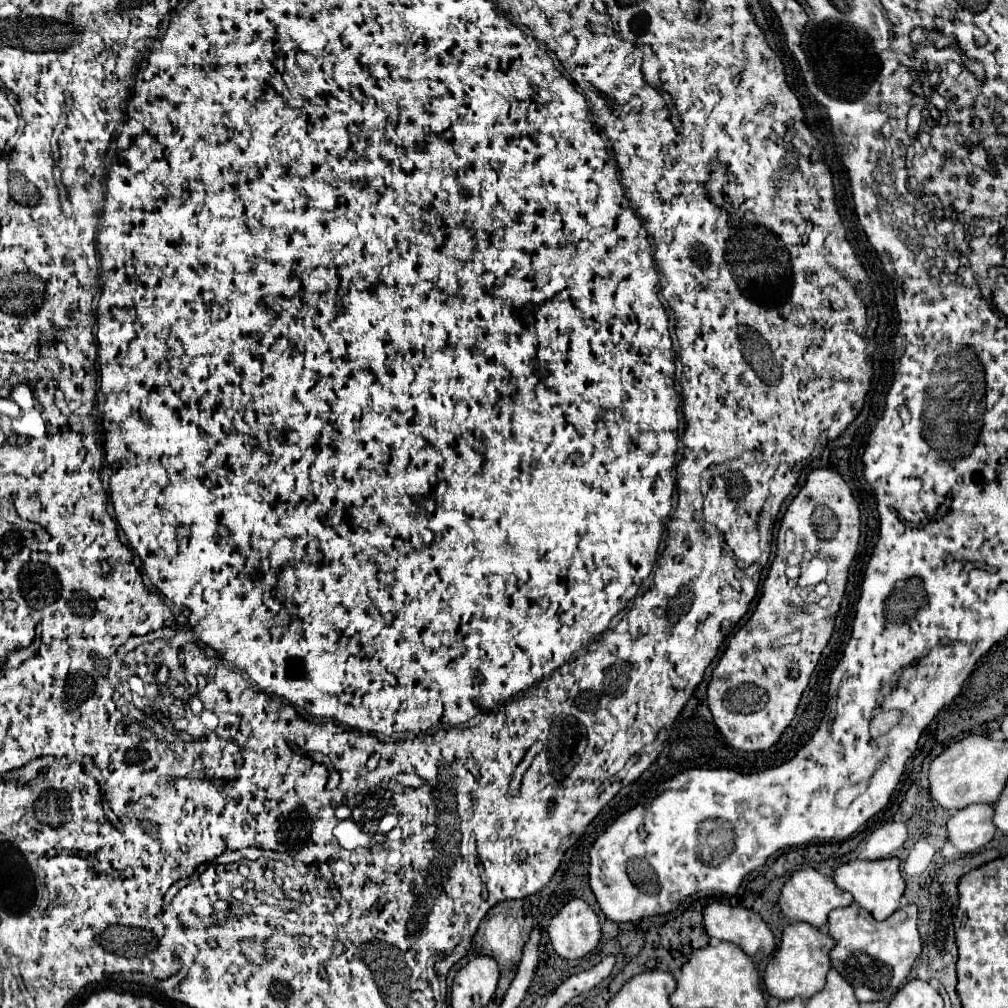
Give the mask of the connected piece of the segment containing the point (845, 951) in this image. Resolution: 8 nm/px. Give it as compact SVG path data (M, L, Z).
M855 903L849 907L833 909L829 913L829 921L827 921L827 935L835 941L835 947L829 951L831 967L835 967L839 971L839 975L843 979L847 979L847 983L855 989L857 1001L891 999L897 993L897 989L907 981L913 961L921 953L921 937L917 933L917 907L915 905L905 905L905 907L897 909L885 921L875 921L865 909L857 907Z

